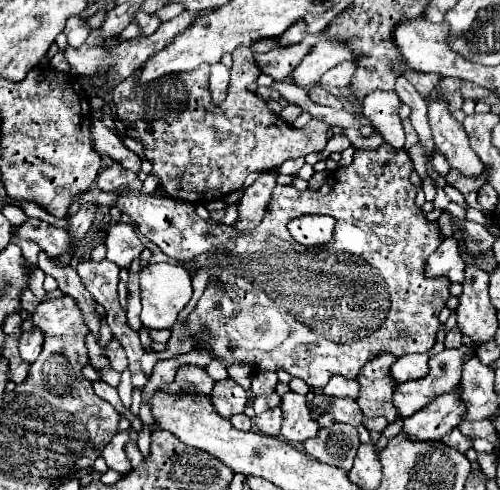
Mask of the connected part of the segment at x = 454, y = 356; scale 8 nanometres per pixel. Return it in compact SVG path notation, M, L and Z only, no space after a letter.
M464 344L456 350L444 350L430 358L430 372L422 380L398 384L394 390L394 408L398 410L398 416L412 416L414 412L430 404L434 396L450 392L450 388L454 388L460 380L462 360L468 352L474 352L474 348L468 348Z

